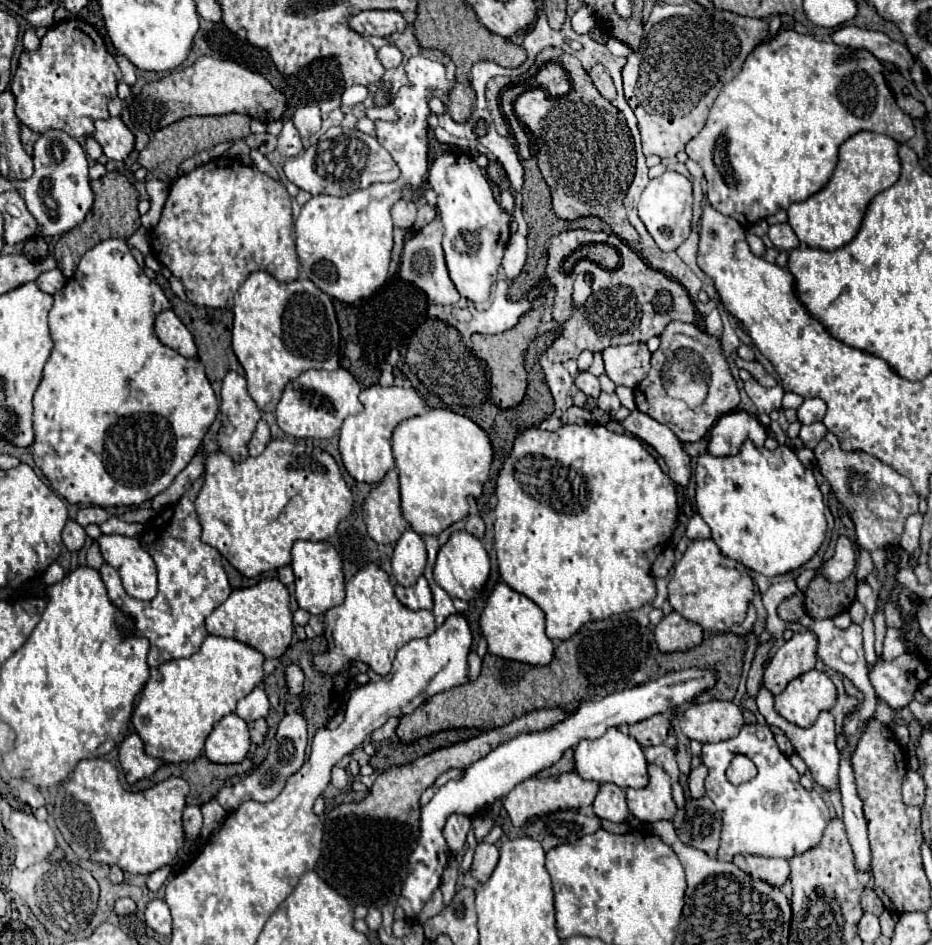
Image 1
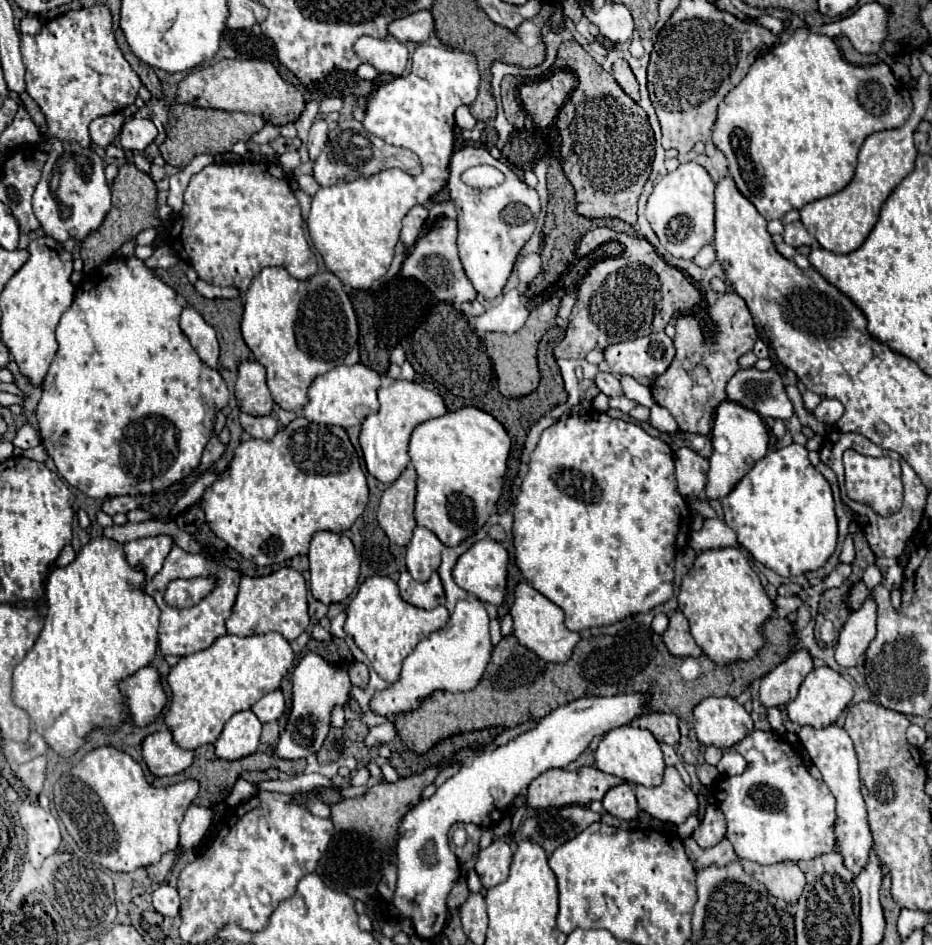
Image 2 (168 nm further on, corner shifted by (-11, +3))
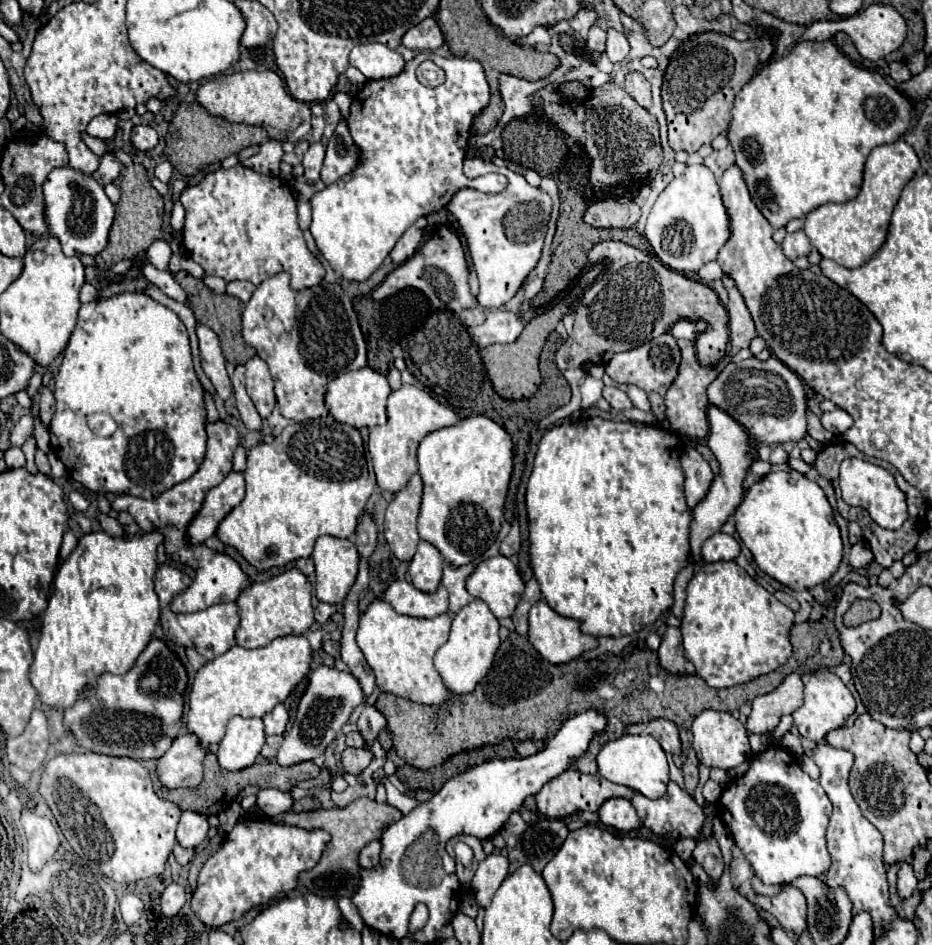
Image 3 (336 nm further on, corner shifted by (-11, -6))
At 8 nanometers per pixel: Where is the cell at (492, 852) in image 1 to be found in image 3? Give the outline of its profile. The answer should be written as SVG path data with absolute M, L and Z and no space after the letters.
M492 853L478 863L476 875L472 879L472 891L478 907L488 907L506 875L508 875L508 859L498 853Z

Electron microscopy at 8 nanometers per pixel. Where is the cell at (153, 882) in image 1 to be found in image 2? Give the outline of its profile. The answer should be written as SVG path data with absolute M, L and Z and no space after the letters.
M190 806L186 810L186 816L180 824L180 844L178 844L178 856L182 856L186 850L196 848L208 828L212 826L212 810L204 806Z

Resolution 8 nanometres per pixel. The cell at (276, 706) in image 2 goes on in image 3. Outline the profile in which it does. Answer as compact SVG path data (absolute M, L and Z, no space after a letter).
M280 703L276 705L270 713L266 713L262 717L264 725L266 725L266 735L284 735L286 725L288 725L288 711L286 707Z

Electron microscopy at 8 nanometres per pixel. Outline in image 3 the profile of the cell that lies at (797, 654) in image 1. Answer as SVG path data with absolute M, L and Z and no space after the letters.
M798 673L788 675L778 689L772 693L760 695L752 701L752 713L746 721L746 731L756 735L766 735L776 729L782 715L790 715L802 705L802 681Z

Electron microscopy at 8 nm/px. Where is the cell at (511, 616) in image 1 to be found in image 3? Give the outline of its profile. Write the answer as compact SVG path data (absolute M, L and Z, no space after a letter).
M540 599L532 609L530 609L530 631L528 631L528 639L530 643L538 649L538 653L550 661L550 663L568 663L576 657L580 657L584 651L590 651L594 647L598 647L598 641L596 637L592 635L586 635L580 631L580 621L576 619L568 619L568 617L562 617L558 615L544 599Z

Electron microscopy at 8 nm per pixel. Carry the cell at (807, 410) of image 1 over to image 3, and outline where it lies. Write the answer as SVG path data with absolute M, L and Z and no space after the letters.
M836 409L836 411L830 411L830 413L822 415L822 425L834 435L846 433L852 427L852 423L854 423L852 417L844 409Z

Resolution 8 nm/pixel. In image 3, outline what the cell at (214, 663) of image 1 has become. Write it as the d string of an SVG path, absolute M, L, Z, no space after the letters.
M304 635L278 637L262 649L234 645L196 673L188 695L188 731L198 735L202 745L220 743L226 731L226 723L234 715L264 717L268 711L272 711L272 707L282 703L310 673L310 663L312 649Z

